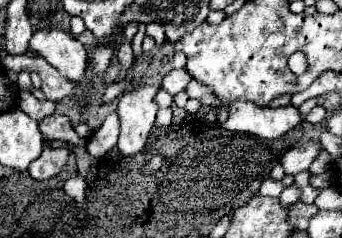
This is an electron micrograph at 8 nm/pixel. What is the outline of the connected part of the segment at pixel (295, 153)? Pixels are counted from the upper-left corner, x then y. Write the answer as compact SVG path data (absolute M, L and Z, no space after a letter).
M313 138L309 140L307 144L299 146L299 148L291 148L283 154L281 158L281 164L285 168L285 174L299 174L303 170L309 168L309 164L319 156L319 152L323 150L321 146L321 140L319 138Z

